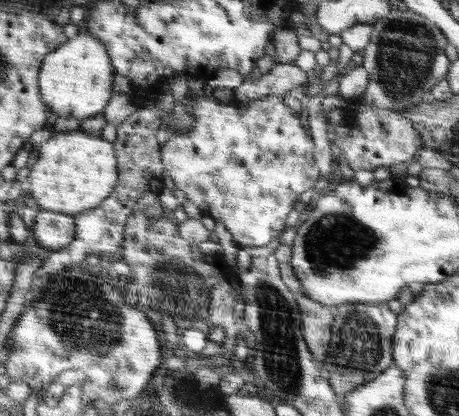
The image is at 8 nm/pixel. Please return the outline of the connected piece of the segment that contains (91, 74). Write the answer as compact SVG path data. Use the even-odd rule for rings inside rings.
M81 28L74 39L70 39L60 48L56 48L45 57L40 71L40 88L42 100L58 117L87 118L104 112L108 101L114 97L113 65L106 45L98 40L94 33Z

